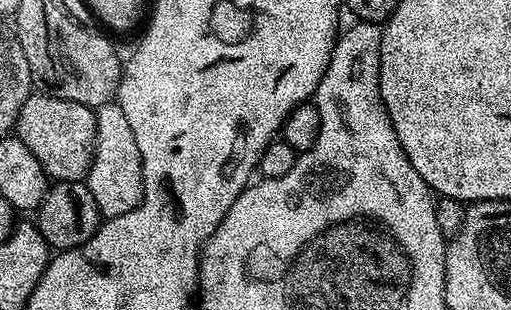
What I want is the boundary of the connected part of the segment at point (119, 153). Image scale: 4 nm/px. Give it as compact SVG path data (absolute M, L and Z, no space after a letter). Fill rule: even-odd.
M102 109L98 113L97 145L94 146L92 168L85 179L86 186L94 196L96 206L104 219L133 211L141 202L144 190L141 158L137 156L138 146L135 144L134 134L120 111L109 109Z

